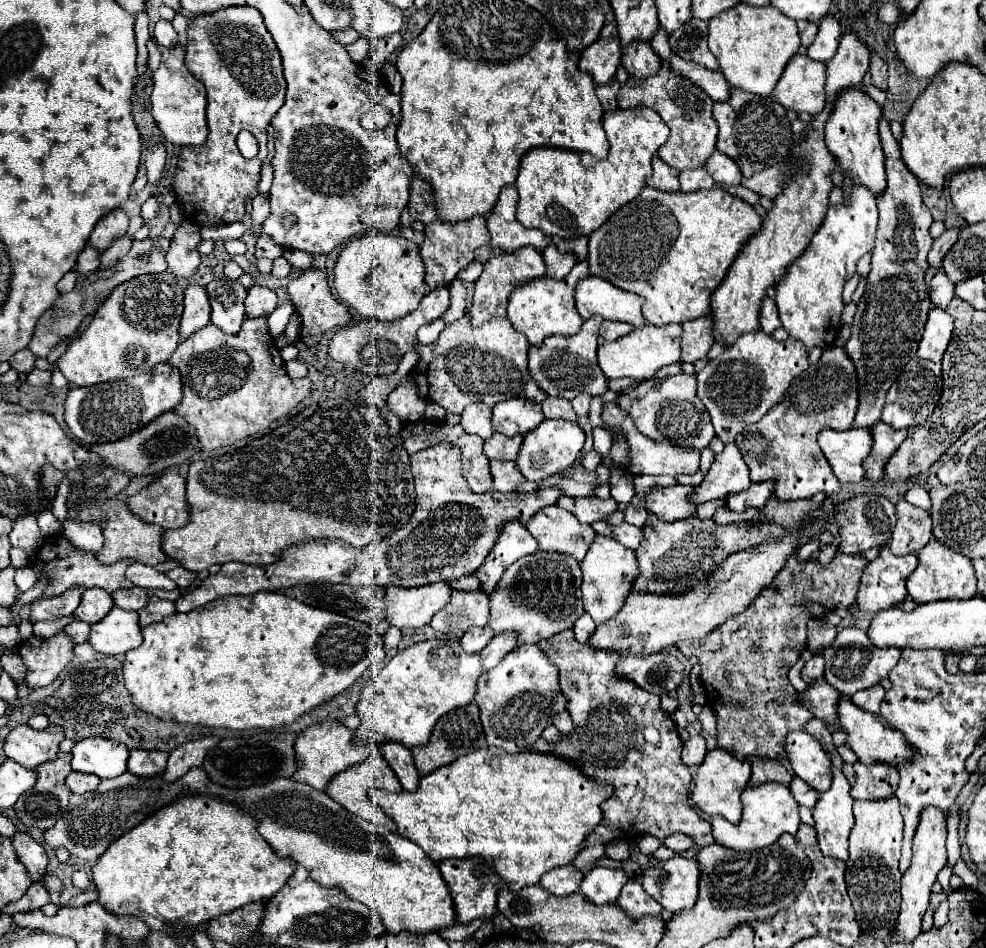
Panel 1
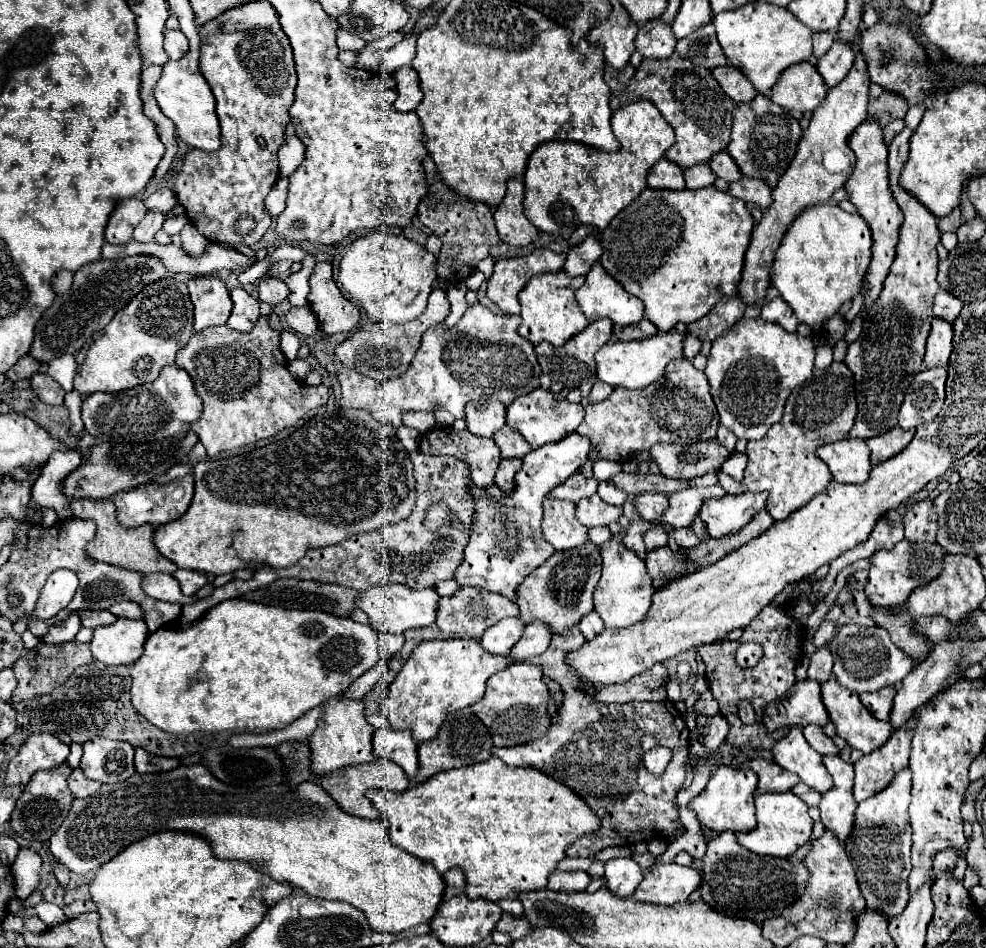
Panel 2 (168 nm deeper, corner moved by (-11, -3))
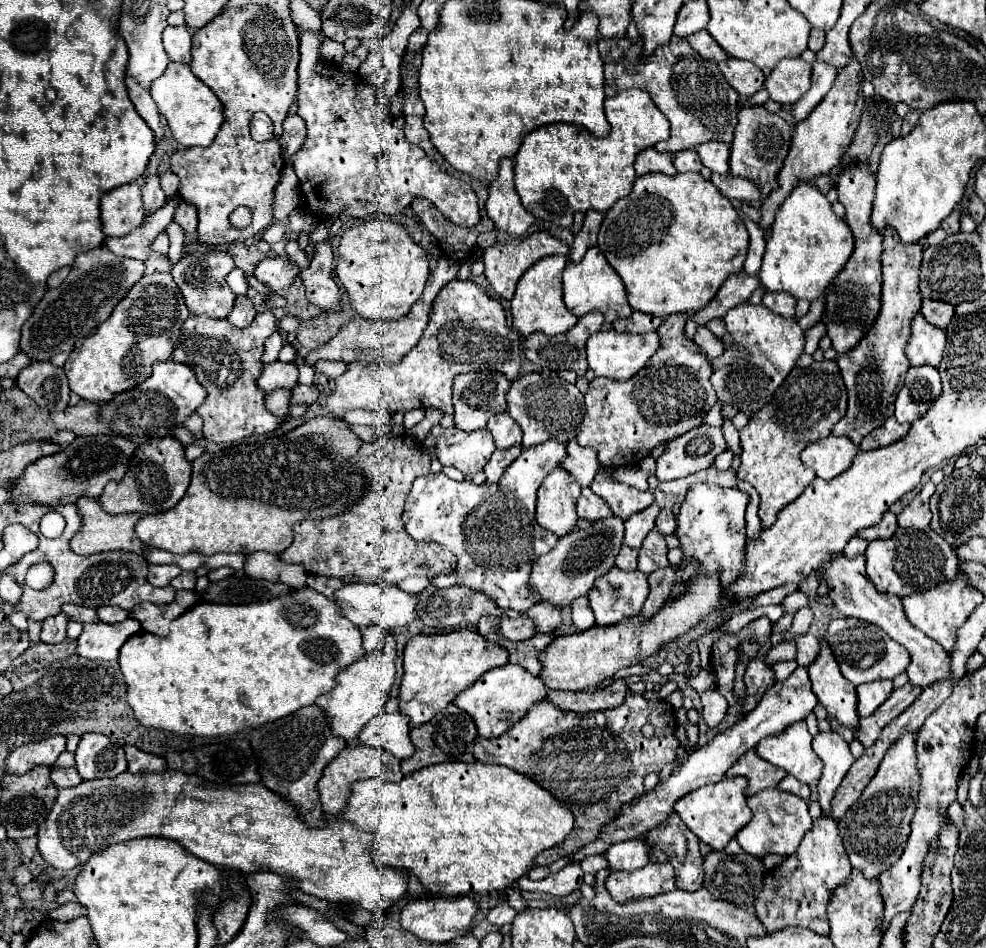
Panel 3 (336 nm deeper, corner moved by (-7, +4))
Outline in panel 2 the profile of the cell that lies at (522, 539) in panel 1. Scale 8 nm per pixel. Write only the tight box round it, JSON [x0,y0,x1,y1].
[424,433,590,601]

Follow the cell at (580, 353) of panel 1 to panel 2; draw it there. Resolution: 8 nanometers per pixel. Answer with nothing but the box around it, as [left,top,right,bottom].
[534,319,612,397]

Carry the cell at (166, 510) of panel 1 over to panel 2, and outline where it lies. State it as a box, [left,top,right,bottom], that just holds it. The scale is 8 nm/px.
[114,475,194,527]

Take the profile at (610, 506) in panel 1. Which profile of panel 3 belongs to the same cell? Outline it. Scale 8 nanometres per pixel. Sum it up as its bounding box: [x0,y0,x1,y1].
[576,488,612,522]

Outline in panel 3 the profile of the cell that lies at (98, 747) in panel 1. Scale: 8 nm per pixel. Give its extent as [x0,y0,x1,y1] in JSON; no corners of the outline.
[76,734,128,780]

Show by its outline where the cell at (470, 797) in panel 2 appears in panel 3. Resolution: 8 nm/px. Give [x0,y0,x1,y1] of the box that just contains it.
[342,762,574,896]

